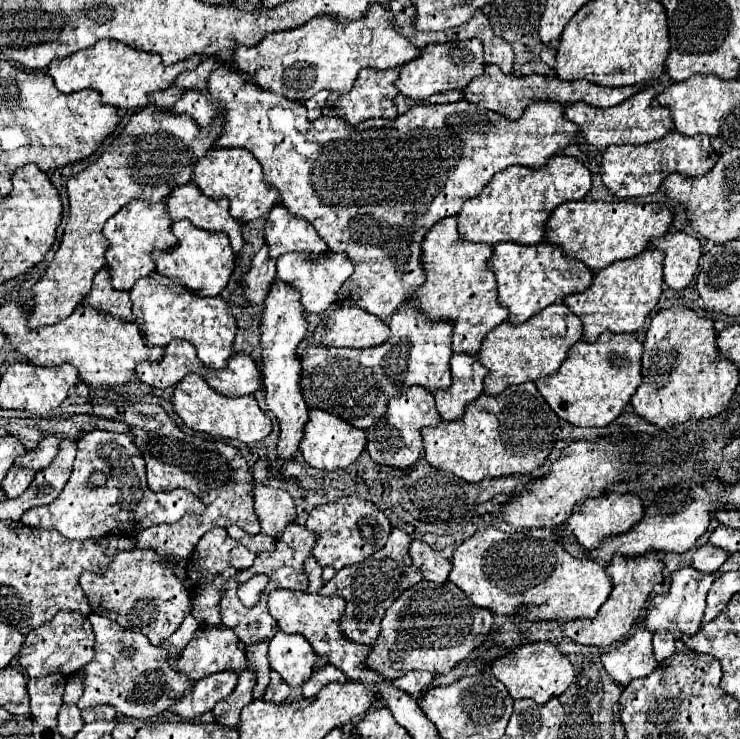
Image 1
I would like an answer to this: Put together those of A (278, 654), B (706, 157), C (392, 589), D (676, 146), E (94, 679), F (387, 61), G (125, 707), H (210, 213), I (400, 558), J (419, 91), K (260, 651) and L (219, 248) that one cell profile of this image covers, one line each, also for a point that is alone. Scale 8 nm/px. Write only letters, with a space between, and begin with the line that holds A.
A
B D
C I
E G
F
H
J
K
L

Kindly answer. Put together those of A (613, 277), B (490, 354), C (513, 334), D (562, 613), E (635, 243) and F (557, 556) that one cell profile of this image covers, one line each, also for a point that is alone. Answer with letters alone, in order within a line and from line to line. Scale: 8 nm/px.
A
B C
D F
E

